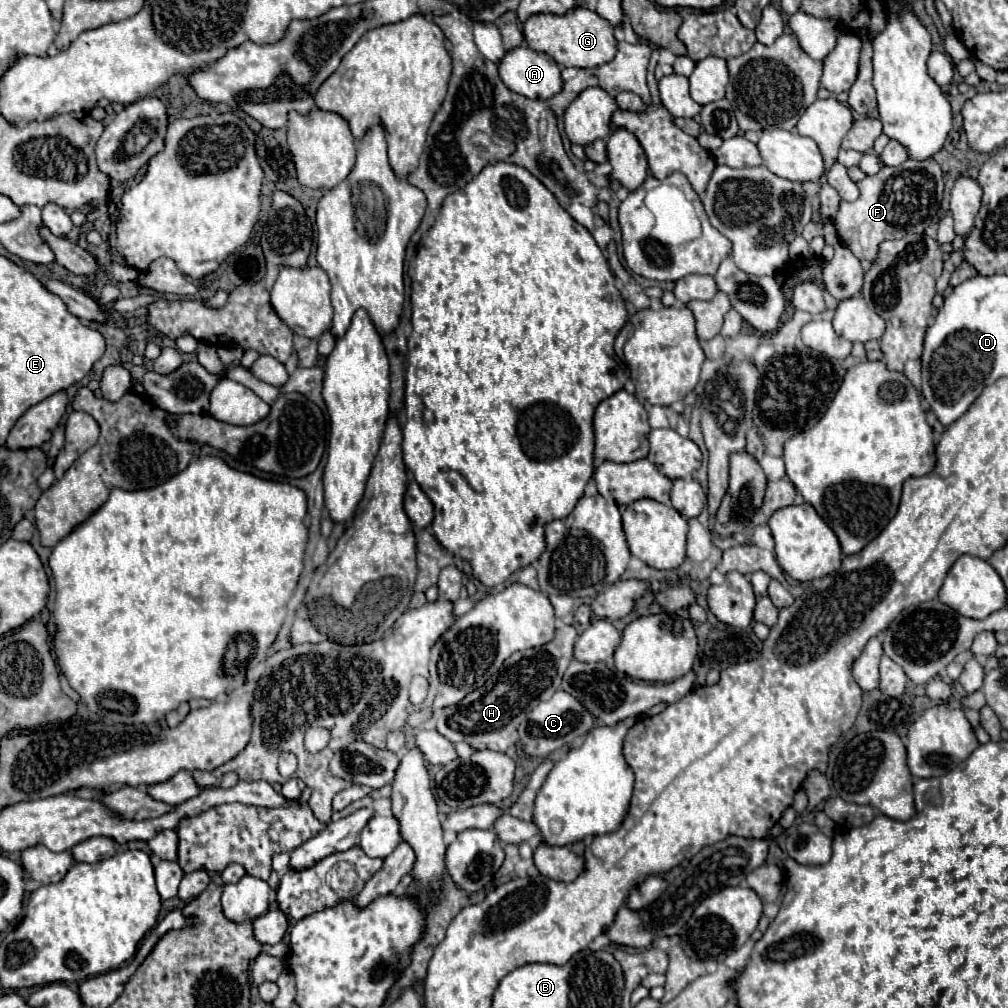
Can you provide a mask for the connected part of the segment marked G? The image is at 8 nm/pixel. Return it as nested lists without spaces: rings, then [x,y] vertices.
[[[576,6],[566,14],[534,14],[524,22],[524,36],[528,46],[536,52],[544,52],[556,60],[556,64],[568,68],[596,68],[610,62],[616,56],[616,38],[610,22],[596,12]]]

